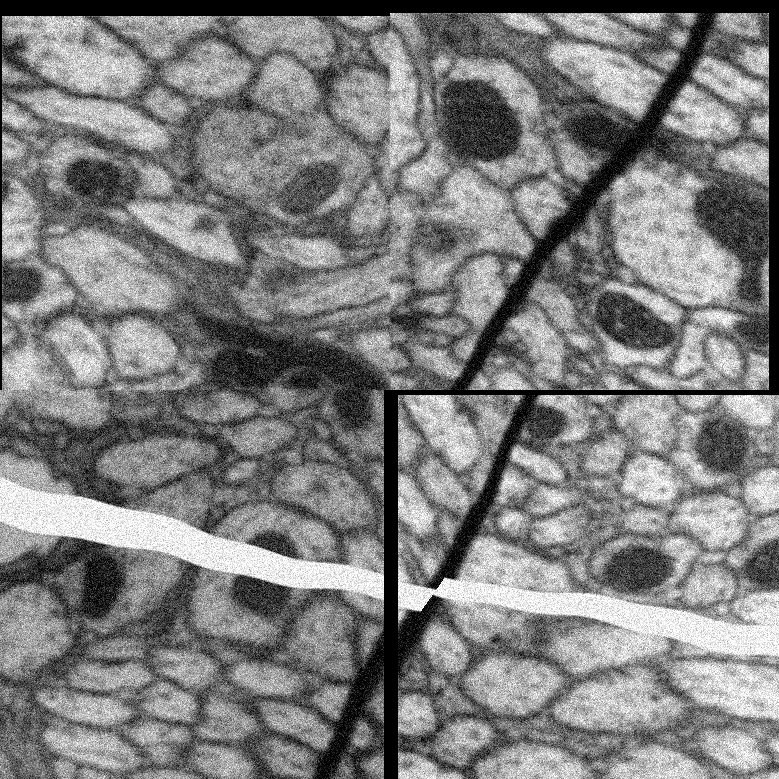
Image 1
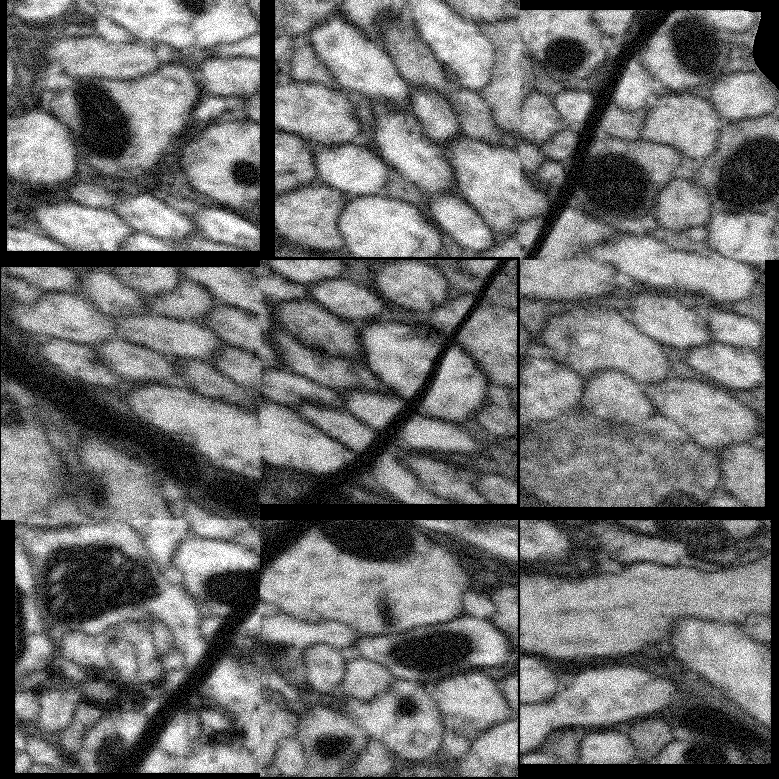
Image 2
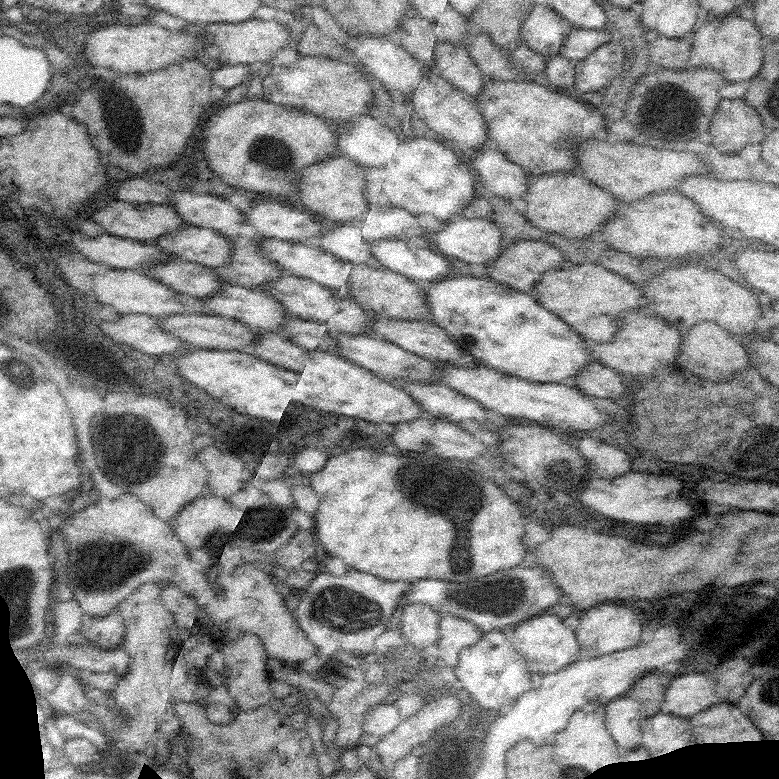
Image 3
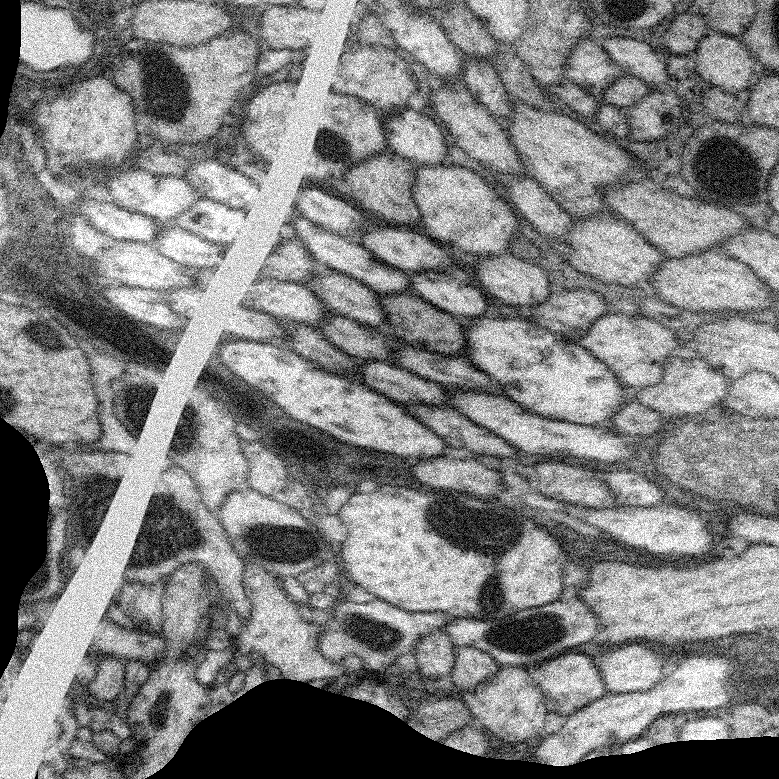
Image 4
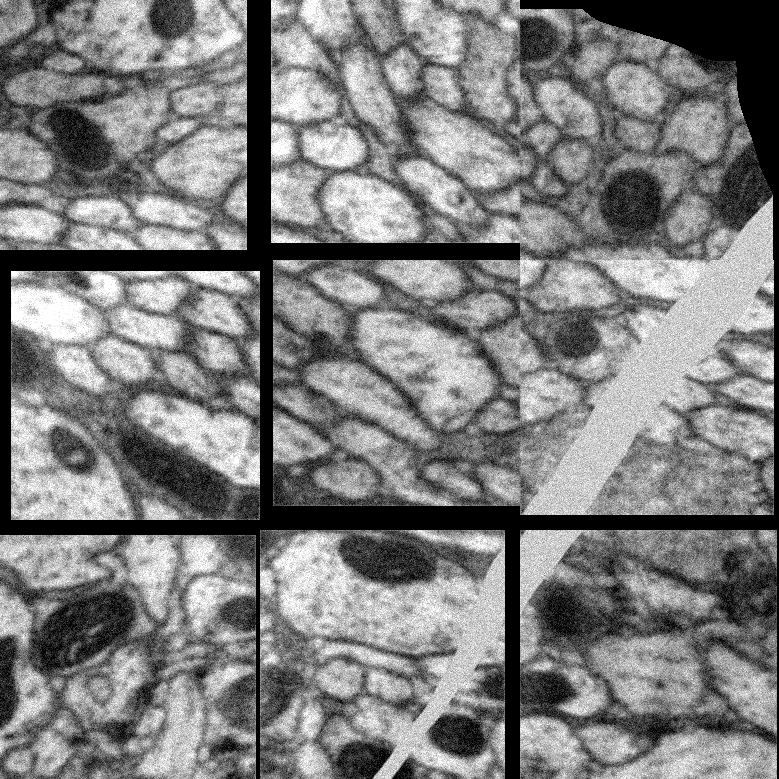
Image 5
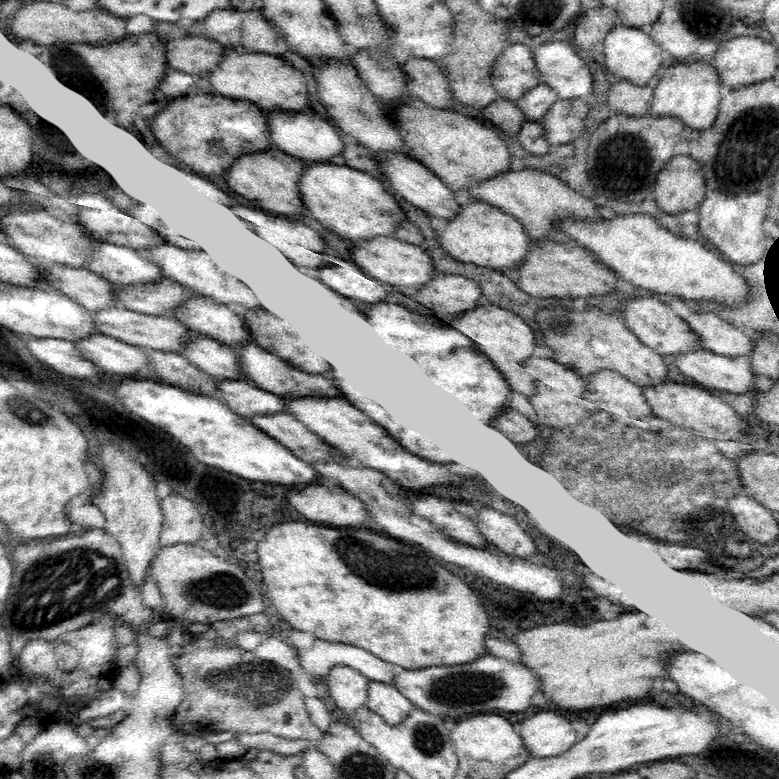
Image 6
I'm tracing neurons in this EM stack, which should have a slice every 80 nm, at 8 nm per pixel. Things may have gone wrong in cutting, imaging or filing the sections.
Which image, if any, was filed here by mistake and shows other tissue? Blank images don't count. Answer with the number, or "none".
none

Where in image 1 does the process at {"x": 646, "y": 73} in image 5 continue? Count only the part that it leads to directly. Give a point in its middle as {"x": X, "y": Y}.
{"x": 653, "y": 481}

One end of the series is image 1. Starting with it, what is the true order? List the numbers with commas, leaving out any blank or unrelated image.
1, 3, 4, 2, 6, 5

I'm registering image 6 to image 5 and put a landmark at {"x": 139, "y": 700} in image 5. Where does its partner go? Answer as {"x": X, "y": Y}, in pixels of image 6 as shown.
{"x": 106, "y": 672}

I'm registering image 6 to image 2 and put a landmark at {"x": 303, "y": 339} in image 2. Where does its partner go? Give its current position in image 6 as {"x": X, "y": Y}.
{"x": 290, "y": 362}

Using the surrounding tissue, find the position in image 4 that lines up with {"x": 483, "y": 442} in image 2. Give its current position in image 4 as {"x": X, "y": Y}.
{"x": 600, "y": 438}

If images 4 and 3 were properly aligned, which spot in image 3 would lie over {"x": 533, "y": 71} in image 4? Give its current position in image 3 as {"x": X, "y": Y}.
{"x": 493, "y": 38}

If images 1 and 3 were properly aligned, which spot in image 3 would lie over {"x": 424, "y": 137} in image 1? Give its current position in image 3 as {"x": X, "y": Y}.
{"x": 77, "y": 467}

